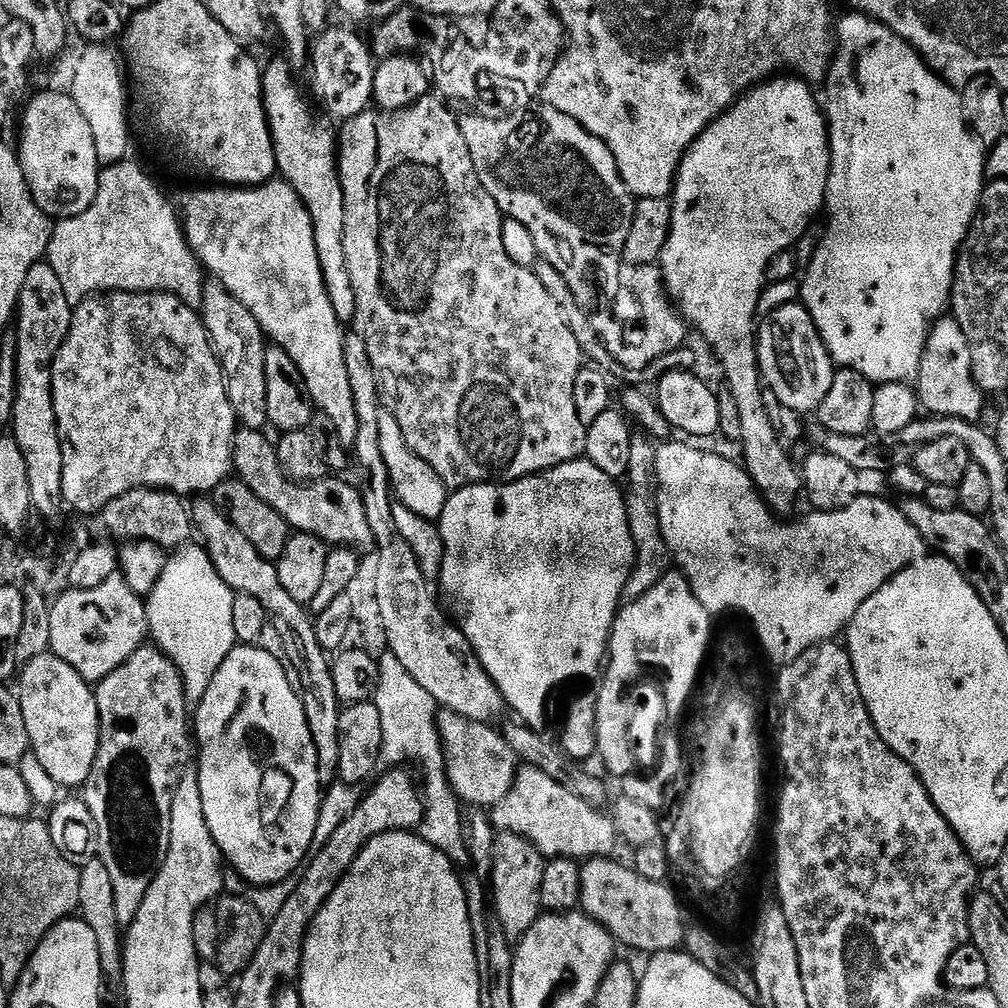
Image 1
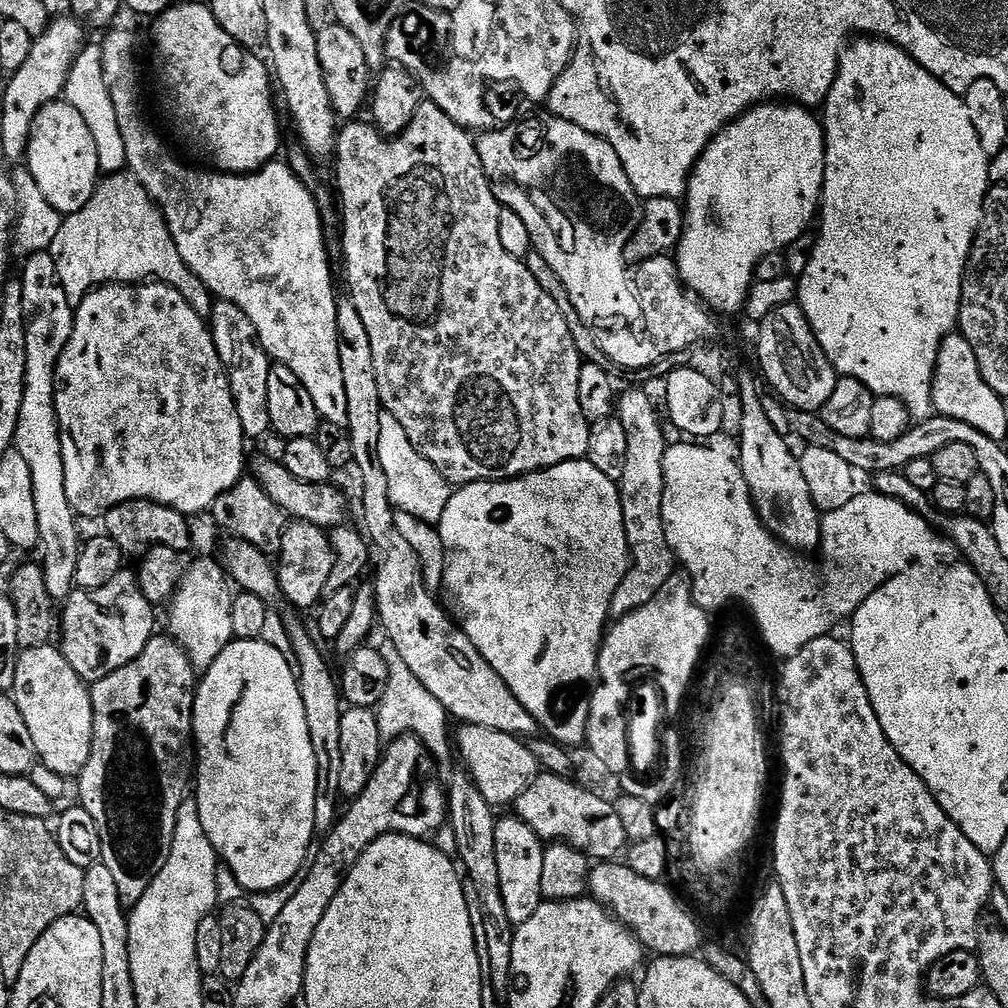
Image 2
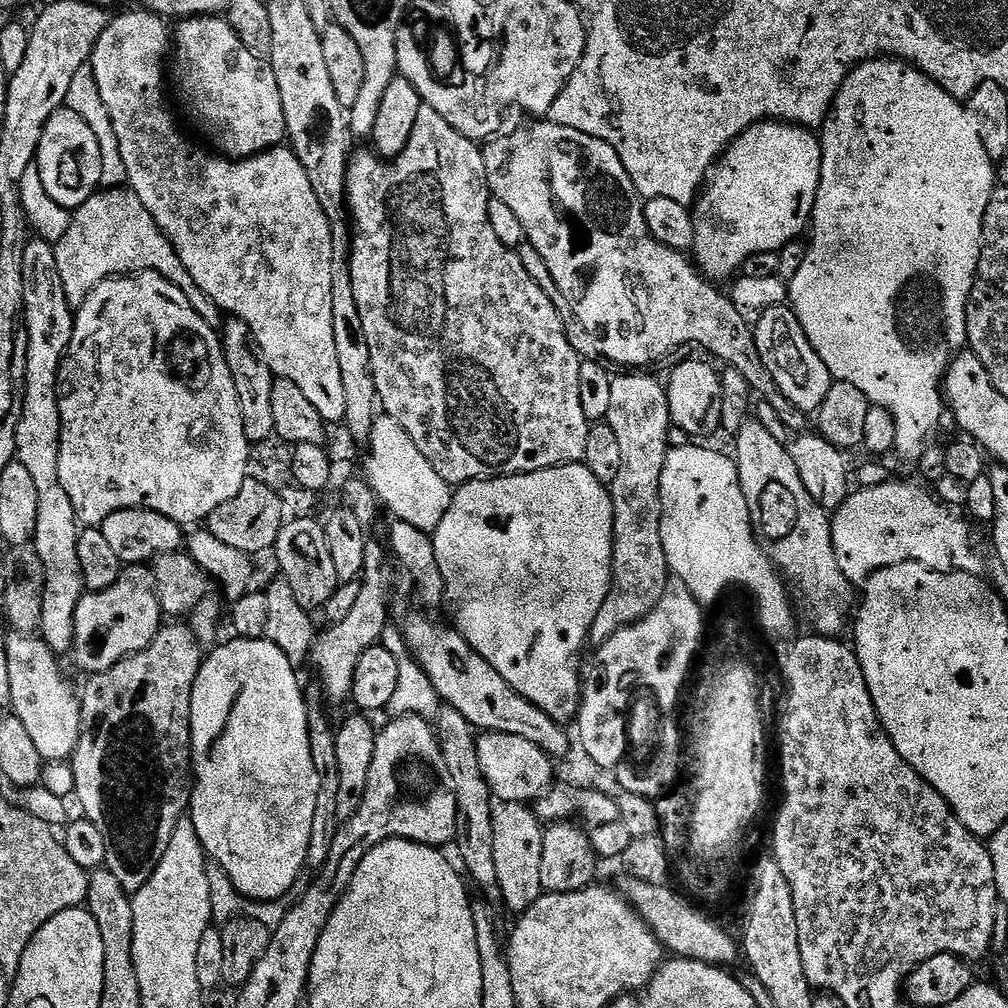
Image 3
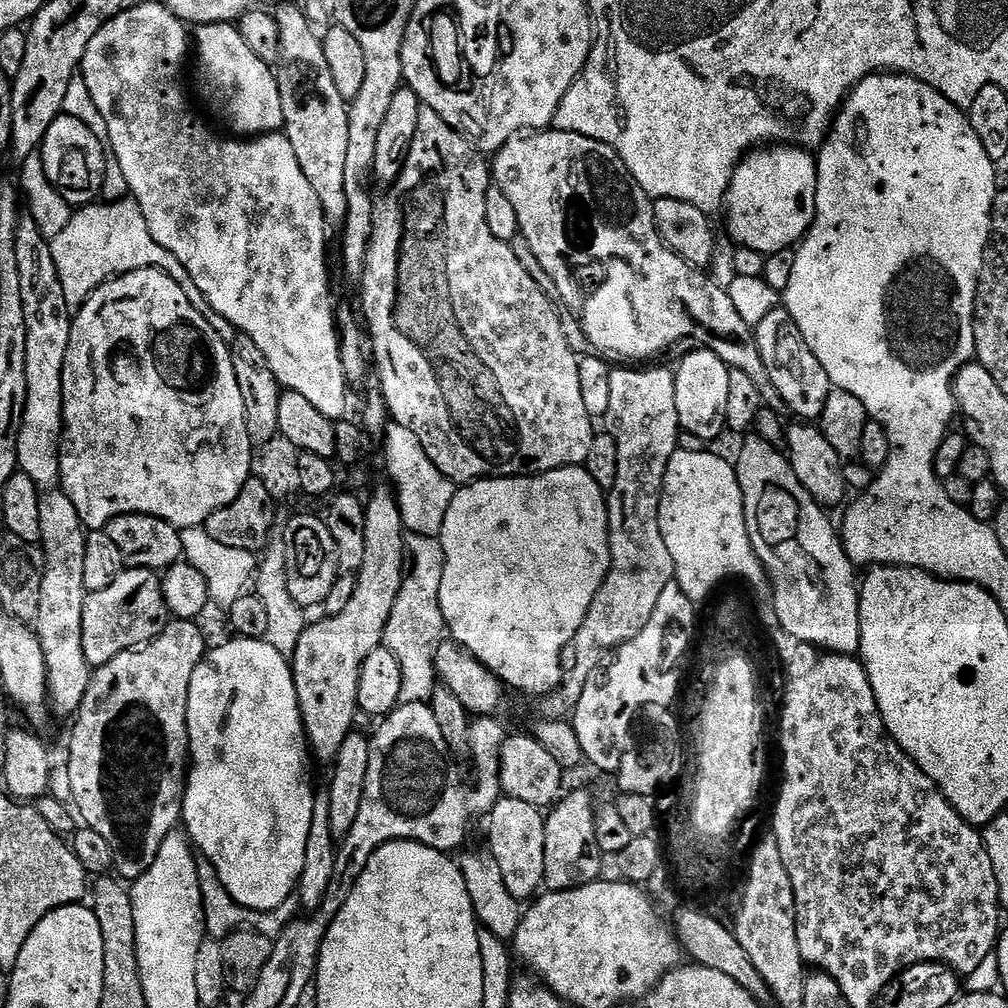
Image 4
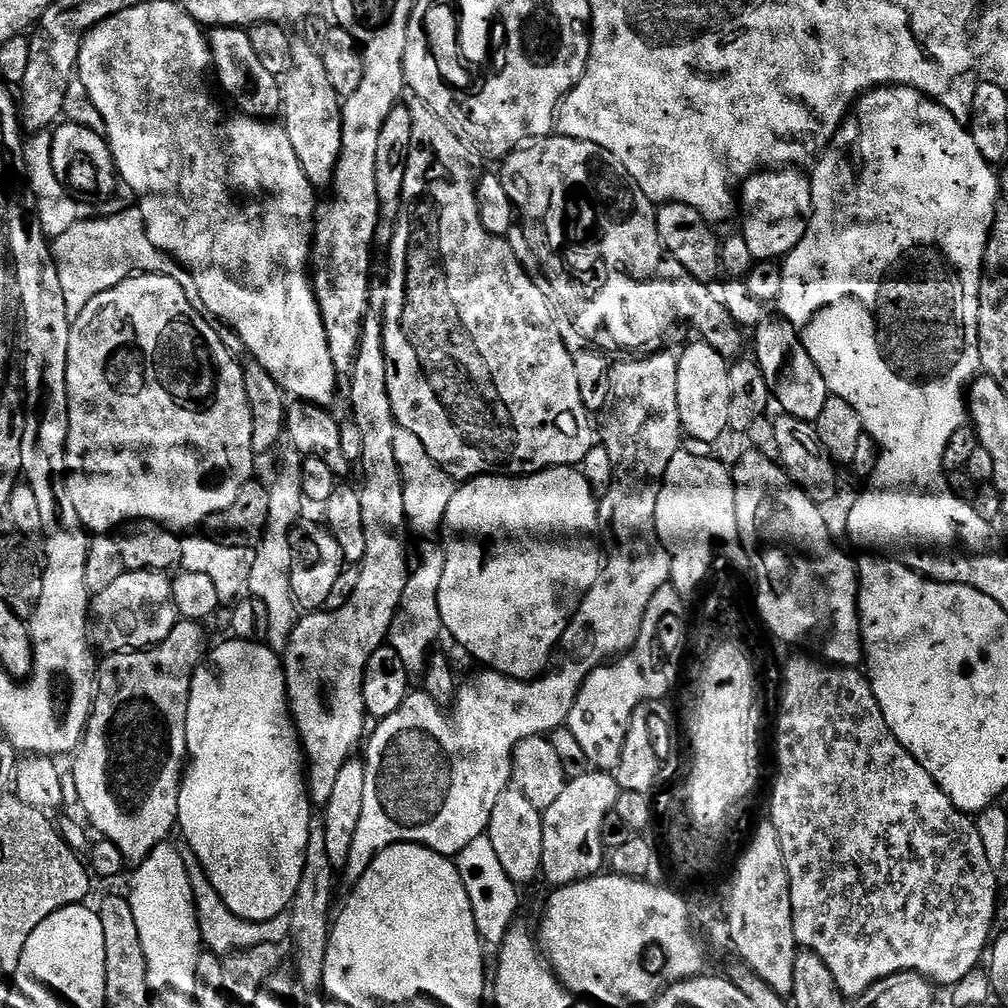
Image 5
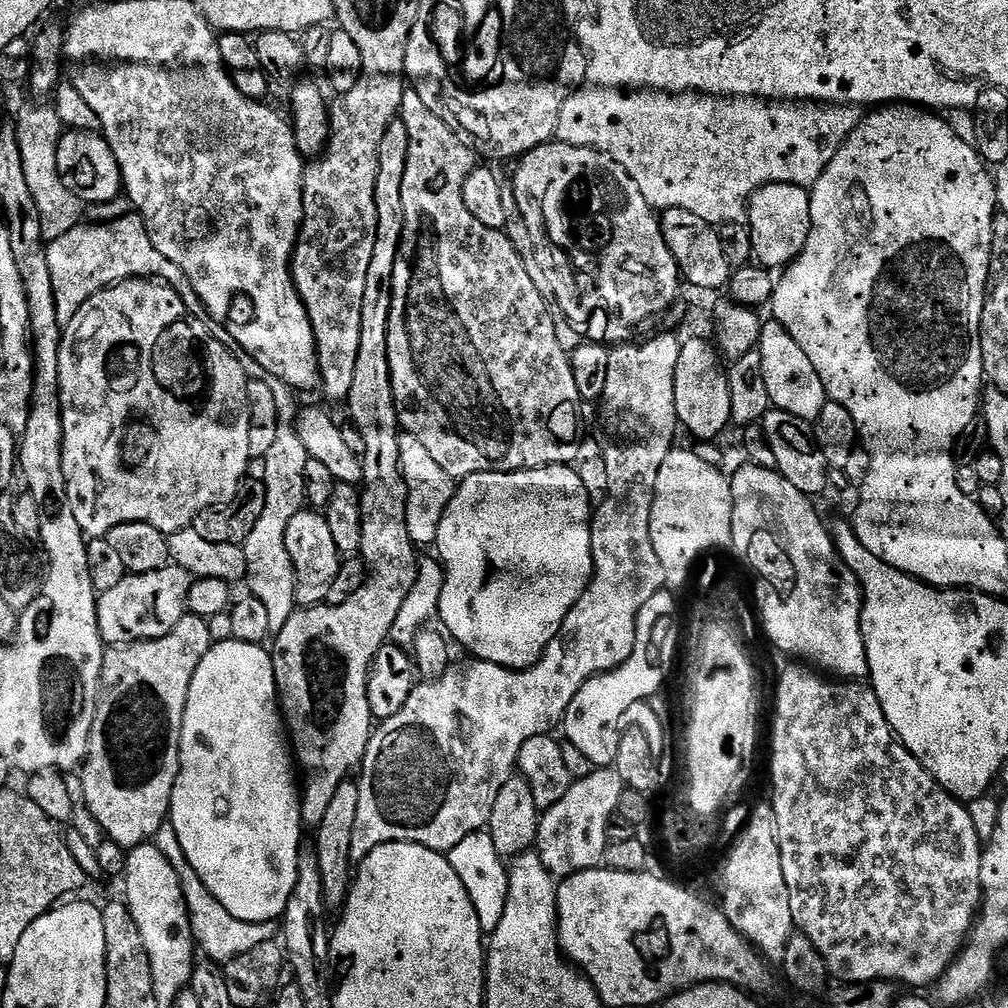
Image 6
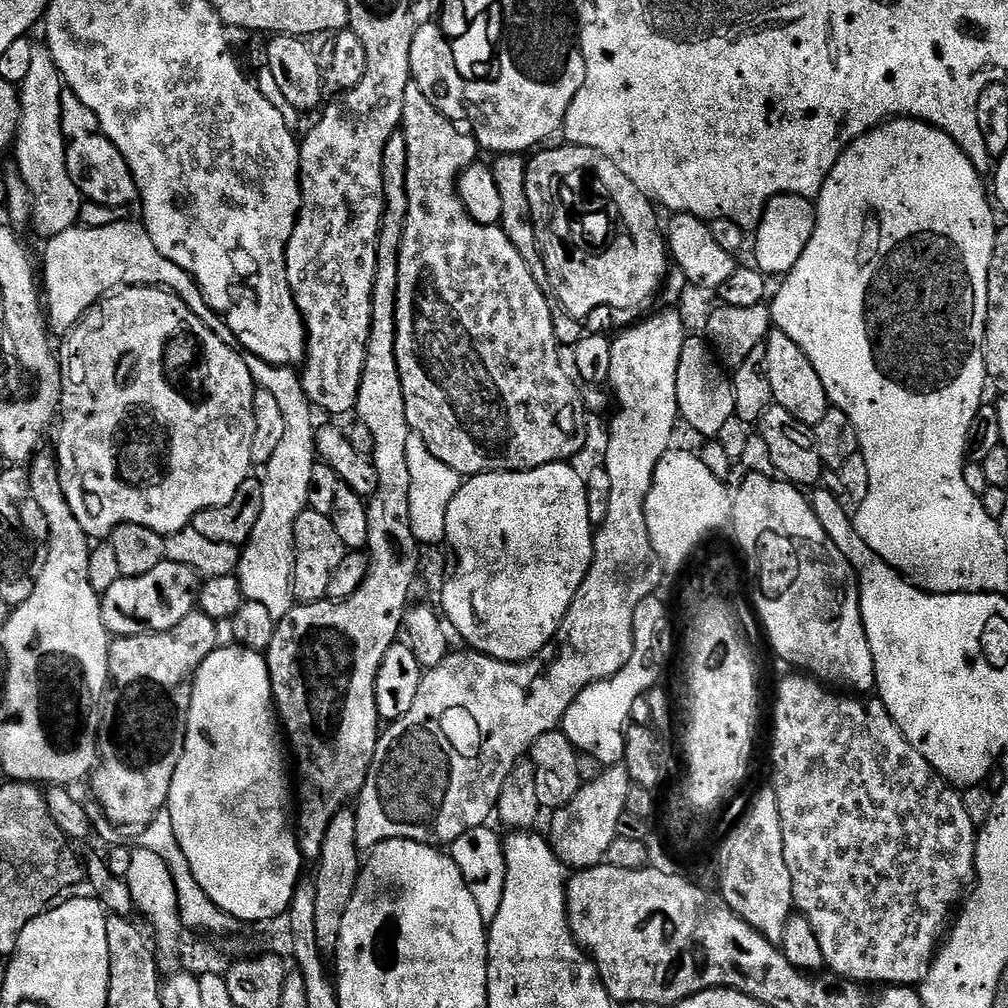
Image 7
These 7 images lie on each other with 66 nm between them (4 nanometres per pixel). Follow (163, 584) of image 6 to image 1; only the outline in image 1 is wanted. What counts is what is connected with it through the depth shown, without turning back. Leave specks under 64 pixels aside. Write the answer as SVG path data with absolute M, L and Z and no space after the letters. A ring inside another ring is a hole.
M120 574L107 578L94 589L71 587L55 597L51 605L50 651L89 682L99 682L114 674L134 650L142 647L149 635L145 601L130 590L128 581Z

